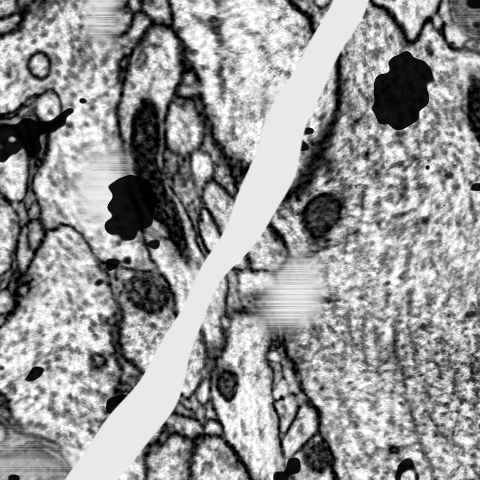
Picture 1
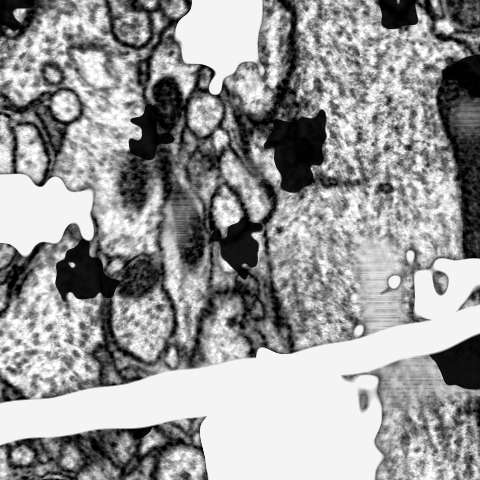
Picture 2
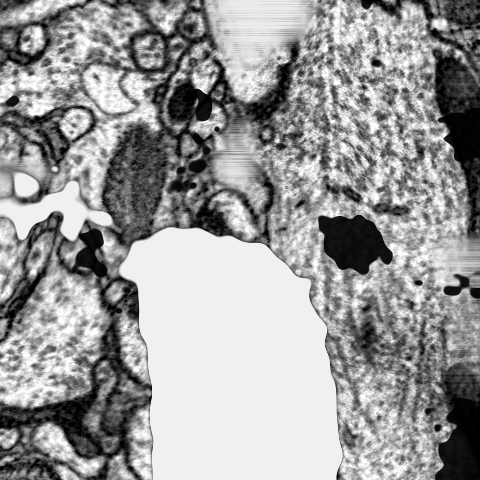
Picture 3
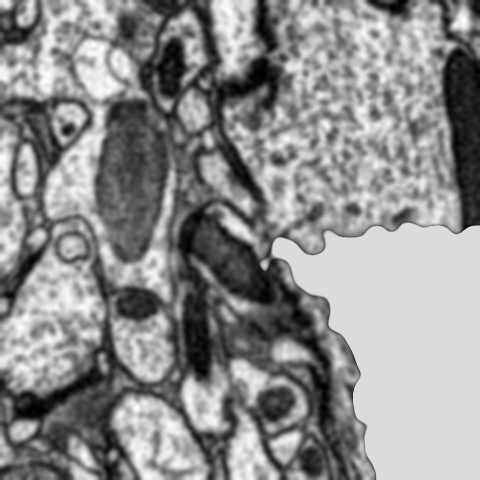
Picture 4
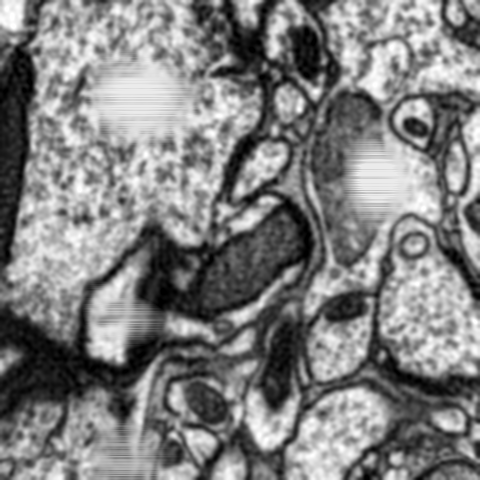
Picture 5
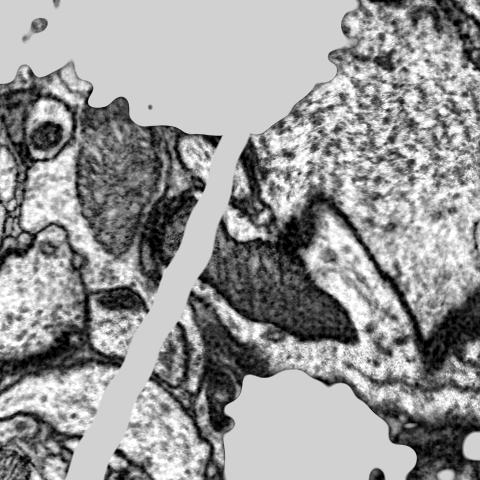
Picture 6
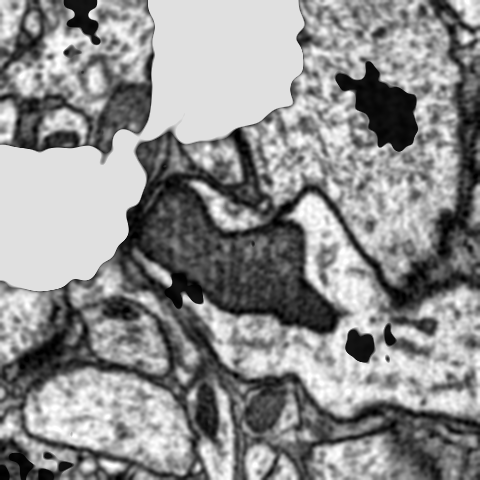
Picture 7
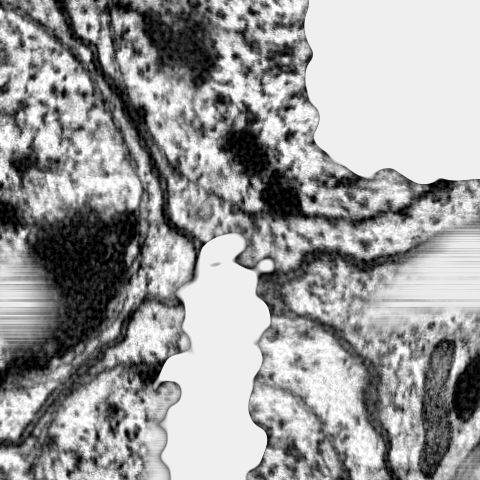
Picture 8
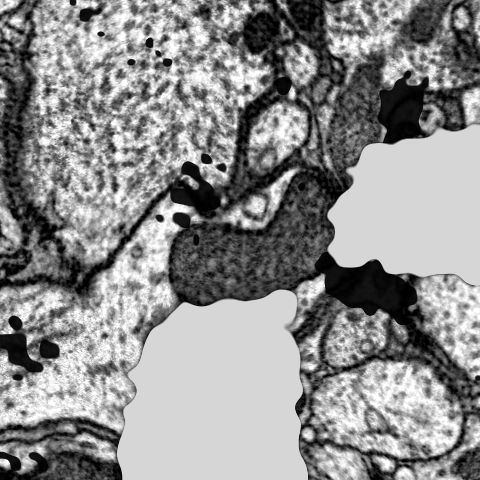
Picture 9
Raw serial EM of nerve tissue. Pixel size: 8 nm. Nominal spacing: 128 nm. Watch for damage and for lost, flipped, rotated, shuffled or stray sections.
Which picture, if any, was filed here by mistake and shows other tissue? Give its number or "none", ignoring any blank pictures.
8

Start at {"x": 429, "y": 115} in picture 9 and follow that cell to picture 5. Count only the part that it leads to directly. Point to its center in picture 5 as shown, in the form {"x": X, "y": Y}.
{"x": 415, "y": 118}

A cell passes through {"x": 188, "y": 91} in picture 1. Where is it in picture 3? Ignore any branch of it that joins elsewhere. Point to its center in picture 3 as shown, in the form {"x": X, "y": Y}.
{"x": 219, "y": 91}

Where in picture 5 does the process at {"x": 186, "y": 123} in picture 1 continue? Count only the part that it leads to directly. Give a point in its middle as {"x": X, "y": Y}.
{"x": 290, "y": 102}

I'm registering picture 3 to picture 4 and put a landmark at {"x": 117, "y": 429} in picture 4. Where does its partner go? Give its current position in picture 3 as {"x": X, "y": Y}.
{"x": 111, "y": 432}

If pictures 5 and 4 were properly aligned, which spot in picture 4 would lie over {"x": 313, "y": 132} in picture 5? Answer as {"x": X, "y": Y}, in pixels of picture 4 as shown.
{"x": 166, "y": 132}

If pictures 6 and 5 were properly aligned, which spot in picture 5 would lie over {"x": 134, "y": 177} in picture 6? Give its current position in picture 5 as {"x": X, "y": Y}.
{"x": 340, "y": 169}

